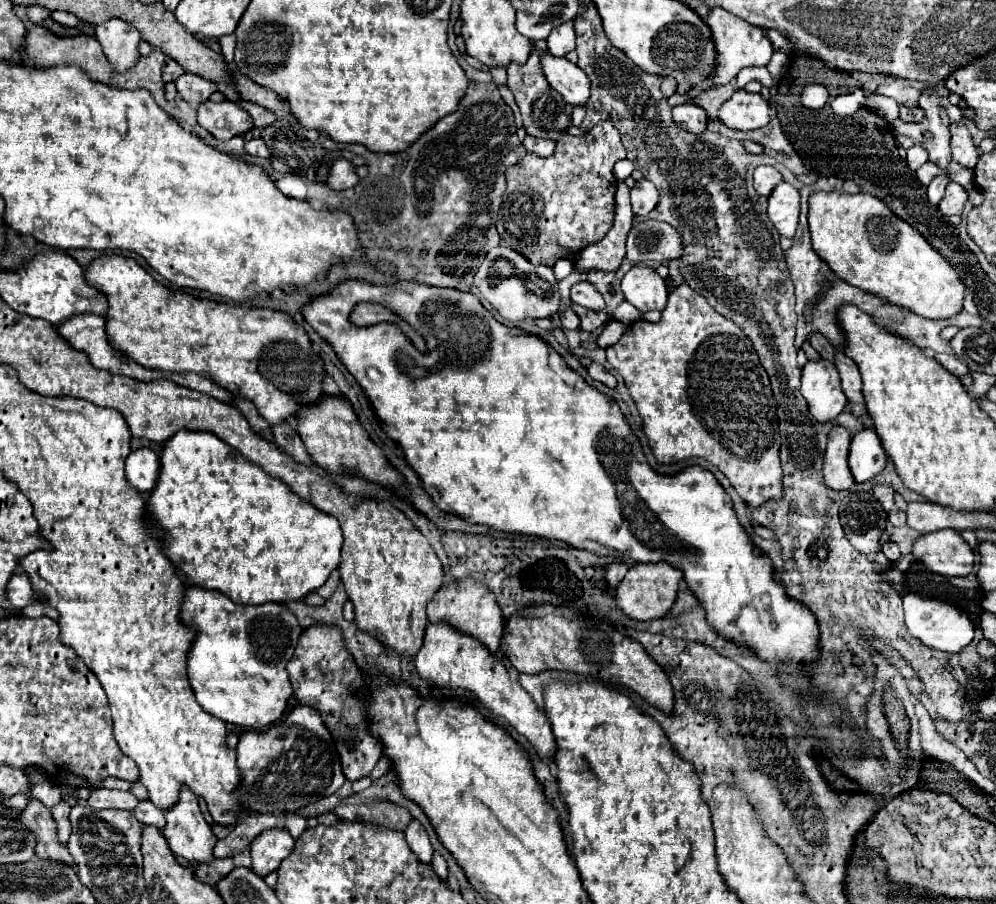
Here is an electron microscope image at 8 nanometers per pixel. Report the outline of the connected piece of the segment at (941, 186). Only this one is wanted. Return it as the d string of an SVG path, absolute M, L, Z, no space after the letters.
M938 175L938 177L934 177L932 183L928 185L928 199L930 199L930 205L932 205L932 207L938 207L938 205L940 205L948 181L950 181L948 175Z

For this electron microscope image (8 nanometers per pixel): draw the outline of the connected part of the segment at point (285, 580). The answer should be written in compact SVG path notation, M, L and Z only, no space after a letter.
M188 429L178 431L164 445L164 451L160 455L158 481L156 481L156 487L152 489L152 493L146 499L146 517L144 519L146 519L146 525L150 529L156 529L160 545L162 545L162 553L172 561L172 565L176 569L182 571L182 575L186 579L190 579L192 585L200 585L204 589L216 589L216 591L224 593L226 597L230 597L232 601L236 601L240 605L262 605L262 603L268 603L268 601L288 603L288 601L302 599L308 593L316 591L320 585L326 583L330 573L338 567L340 549L342 549L342 541L344 541L340 525L332 515L326 515L326 513L318 511L314 505L310 505L308 501L300 499L288 485L284 485L280 479L274 479L268 473L264 473L258 465L244 459L236 449L232 449L228 443L220 441L216 435L206 433L206 431L188 431Z

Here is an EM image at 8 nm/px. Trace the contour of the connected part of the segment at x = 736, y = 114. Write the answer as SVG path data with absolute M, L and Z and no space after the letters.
M738 89L734 97L722 105L718 117L724 125L732 129L740 131L760 129L770 121L770 103L758 93Z

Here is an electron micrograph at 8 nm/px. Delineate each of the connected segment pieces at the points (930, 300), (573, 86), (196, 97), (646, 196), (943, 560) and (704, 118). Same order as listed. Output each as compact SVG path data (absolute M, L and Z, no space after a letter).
M814 191L808 225L814 251L842 281L928 319L946 319L962 309L966 287L954 267L874 195Z
M544 53L542 69L552 89L556 89L564 97L564 101L574 107L588 103L590 81L588 75L576 63L568 61L566 57L554 57L550 53Z
M184 73L176 79L176 89L184 101L200 105L200 103L206 103L210 99L210 95L216 91L216 85L212 81L198 77L198 75Z
M638 179L636 185L630 189L630 197L632 197L632 211L638 217L648 215L656 203L658 203L658 189L648 181L648 179Z
M954 529L920 535L912 543L912 555L930 571L946 577L968 575L974 567L974 551Z
M684 103L672 109L672 117L676 121L676 125L680 125L680 129L688 129L688 133L702 133L708 125L708 115L702 107L692 105L692 103Z

